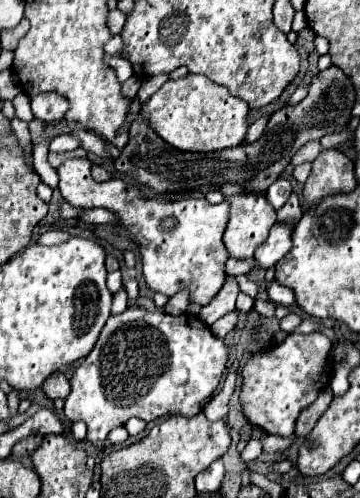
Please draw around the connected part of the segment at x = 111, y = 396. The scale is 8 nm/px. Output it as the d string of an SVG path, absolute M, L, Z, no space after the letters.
M137 307L125 309L121 315L109 317L93 351L73 371L69 379L71 395L67 397L63 409L65 417L69 421L83 421L87 425L87 441L97 443L105 441L111 429L125 425L131 417L151 423L153 419L163 415L195 415L203 409L203 405L217 389L227 365L227 357L229 347L225 345L225 341L215 337L197 315L149 313Z

